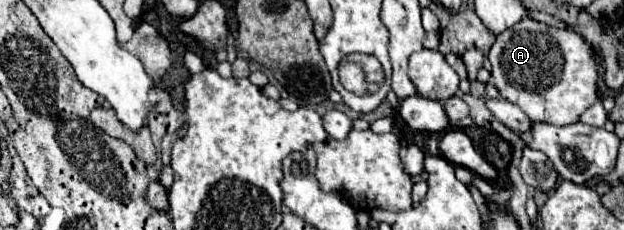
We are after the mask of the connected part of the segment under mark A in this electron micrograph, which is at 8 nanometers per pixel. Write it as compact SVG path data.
M523 19L511 31L497 37L487 57L491 61L491 81L499 93L519 105L531 121L569 125L599 99L595 51L581 35L569 29Z

